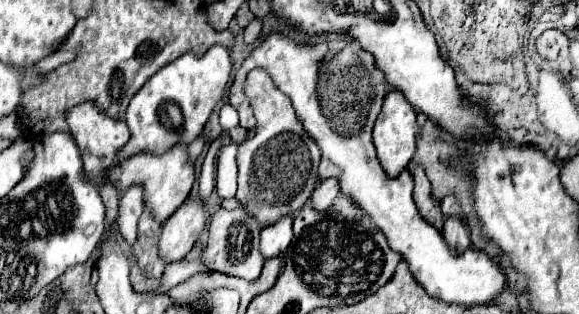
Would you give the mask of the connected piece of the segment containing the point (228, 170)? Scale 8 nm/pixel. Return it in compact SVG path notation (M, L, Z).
M225 144L217 160L217 192L221 198L233 198L237 190L237 144Z

